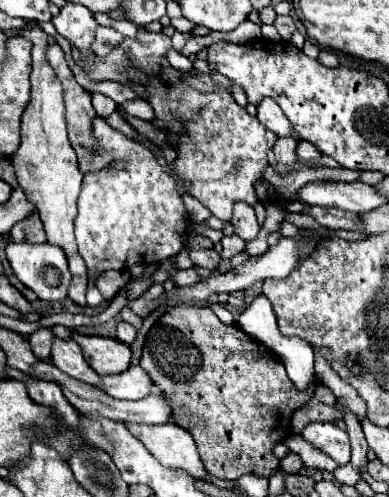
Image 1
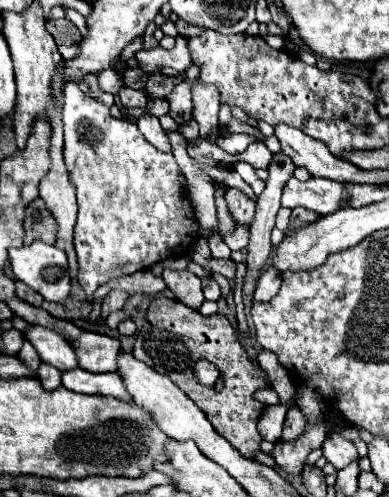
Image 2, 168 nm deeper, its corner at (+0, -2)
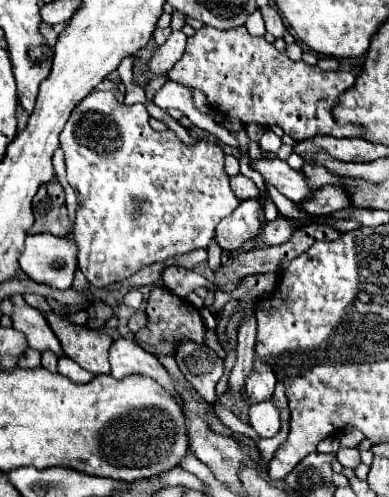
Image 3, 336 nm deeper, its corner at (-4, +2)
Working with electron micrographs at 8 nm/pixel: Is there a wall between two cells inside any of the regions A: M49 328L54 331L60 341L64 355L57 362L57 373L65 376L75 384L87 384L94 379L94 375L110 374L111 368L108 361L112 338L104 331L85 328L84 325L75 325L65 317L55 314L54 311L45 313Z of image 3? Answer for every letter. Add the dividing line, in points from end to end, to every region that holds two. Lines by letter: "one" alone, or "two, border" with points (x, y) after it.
A: two, border (63, 356), (70, 357), (93, 375)

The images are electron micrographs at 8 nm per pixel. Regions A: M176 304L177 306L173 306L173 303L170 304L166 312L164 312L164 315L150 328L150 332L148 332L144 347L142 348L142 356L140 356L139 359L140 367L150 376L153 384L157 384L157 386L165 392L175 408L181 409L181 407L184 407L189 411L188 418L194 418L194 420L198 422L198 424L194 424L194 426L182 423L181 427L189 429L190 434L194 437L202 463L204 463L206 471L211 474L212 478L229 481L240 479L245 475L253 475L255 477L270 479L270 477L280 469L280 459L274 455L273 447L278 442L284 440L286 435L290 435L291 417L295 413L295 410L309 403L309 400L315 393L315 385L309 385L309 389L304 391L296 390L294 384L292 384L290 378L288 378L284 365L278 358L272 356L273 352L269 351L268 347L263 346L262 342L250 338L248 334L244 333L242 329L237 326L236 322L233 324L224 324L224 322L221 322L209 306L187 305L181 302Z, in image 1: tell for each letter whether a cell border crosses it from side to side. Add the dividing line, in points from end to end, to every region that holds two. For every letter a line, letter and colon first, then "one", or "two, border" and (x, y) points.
A: one

